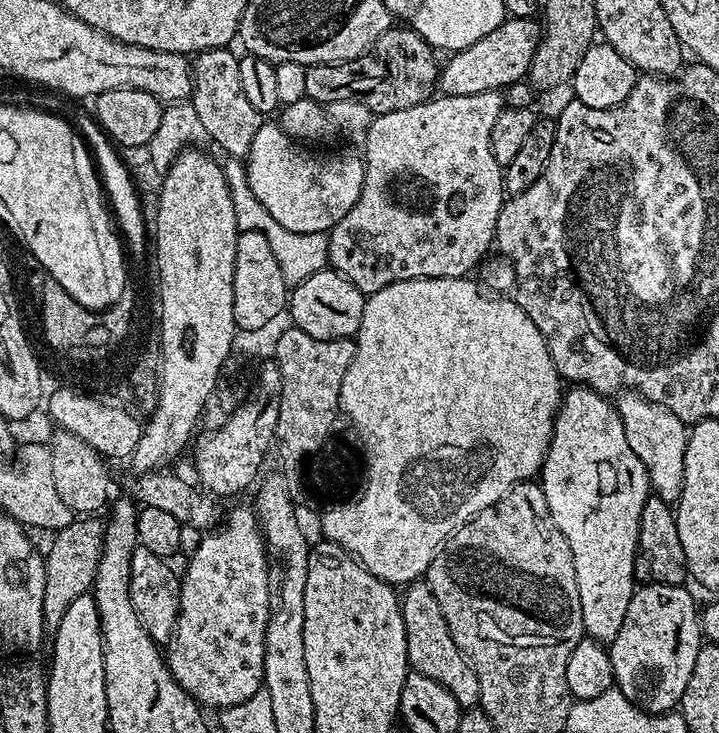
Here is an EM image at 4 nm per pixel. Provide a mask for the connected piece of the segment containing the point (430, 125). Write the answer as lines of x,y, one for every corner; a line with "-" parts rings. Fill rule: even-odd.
494,91
461,96
440,94
435,98
422,101
418,106
410,106
406,110
379,113
363,137
365,140
364,152
362,151
364,162
362,194
358,196
358,202
354,202
350,214
346,214
346,218
342,218
342,222
335,224
328,232
328,263
331,271
340,272
365,294
382,290
399,280
421,280
424,276
426,278
467,277
471,273
468,271
472,267
475,269
489,255
488,247
490,249
493,247
496,238
498,214
506,199
502,166
494,158
494,150
490,146
490,134
494,130
494,122
498,122
498,114
505,106
503,95
499,91

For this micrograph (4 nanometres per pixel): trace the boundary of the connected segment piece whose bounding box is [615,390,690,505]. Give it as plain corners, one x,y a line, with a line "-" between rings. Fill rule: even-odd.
631,390
625,391
615,401
615,405
622,418
622,430
626,430
626,442
630,442
630,450
634,450
634,454
642,458
642,466
646,466
651,491
667,504
675,505
682,494
689,425
670,414
666,406
647,400

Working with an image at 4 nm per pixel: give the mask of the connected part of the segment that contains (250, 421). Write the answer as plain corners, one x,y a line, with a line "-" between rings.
268,398
265,409
242,406
227,418
228,421
225,419
216,426
221,428
206,433
196,448
196,472
201,480
199,483
216,498
236,496
257,483
261,475
260,467
264,464
264,455
268,448
270,452
276,439
278,403
275,399

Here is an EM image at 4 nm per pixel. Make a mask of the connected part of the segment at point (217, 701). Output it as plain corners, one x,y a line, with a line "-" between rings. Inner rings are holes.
251,507
236,508
223,517
215,530
201,535
200,545
188,557
188,569
180,581
180,613
176,633
166,645
168,669
205,709
223,710
246,702
264,687
266,626
274,603
274,584
268,581
270,553
260,534
260,523

